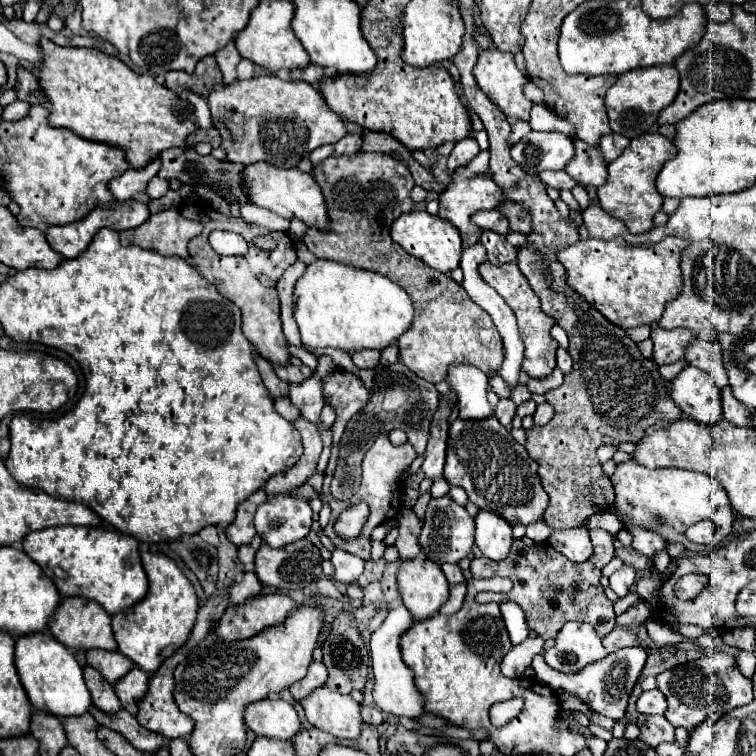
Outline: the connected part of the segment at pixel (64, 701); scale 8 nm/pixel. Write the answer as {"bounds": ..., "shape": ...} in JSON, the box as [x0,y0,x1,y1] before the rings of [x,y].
{"bounds":[16,630,92,718],"shape":[[[48,630],[20,636],[16,640],[16,668],[28,700],[38,712],[48,712],[60,718],[82,716],[90,712],[92,698],[84,684],[80,664],[66,646],[56,642],[56,638]]]}

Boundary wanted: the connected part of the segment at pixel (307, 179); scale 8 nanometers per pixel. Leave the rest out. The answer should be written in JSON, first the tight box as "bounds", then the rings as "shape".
{"bounds":[244,162,330,232],"shape":[[[256,162],[244,168],[244,180],[248,182],[250,188],[250,202],[262,208],[272,210],[278,216],[284,216],[288,220],[298,218],[302,220],[308,228],[318,228],[322,232],[330,230],[330,220],[328,220],[328,210],[326,202],[322,198],[322,190],[316,184],[316,178],[312,174],[304,174],[298,168],[276,168],[264,162]]]}

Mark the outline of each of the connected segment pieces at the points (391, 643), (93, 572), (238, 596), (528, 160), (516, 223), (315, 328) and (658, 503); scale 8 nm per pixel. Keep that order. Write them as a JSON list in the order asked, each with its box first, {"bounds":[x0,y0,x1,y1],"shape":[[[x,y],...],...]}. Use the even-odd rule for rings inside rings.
[{"bounds":[370,604,424,718],"shape":[[[396,604],[394,608],[388,608],[386,620],[372,634],[370,658],[372,658],[372,670],[374,670],[374,702],[376,702],[376,706],[394,716],[418,718],[424,712],[424,698],[416,690],[414,674],[404,664],[402,654],[400,654],[400,638],[412,624],[414,624],[414,618],[412,618],[412,614],[408,614],[408,608],[404,604]]]},{"bounds":[24,526,148,616],"shape":[[[52,526],[30,532],[24,538],[24,552],[52,578],[62,598],[90,598],[110,616],[138,604],[148,590],[146,572],[138,554],[138,540],[118,530],[104,526]]]},{"bounds":[228,572,262,606],"shape":[[[254,572],[242,574],[230,588],[228,588],[228,600],[232,606],[240,606],[242,602],[248,602],[248,598],[254,598],[262,592],[262,586]]]},{"bounds":[512,132,574,174],"shape":[[[530,132],[512,146],[512,158],[526,172],[540,174],[544,170],[564,170],[574,156],[574,144],[560,132]]]},{"bounds":[496,200,530,234],"shape":[[[502,200],[496,210],[508,218],[510,222],[510,230],[512,232],[522,232],[522,234],[528,234],[530,232],[530,214],[516,202],[510,202],[510,200]]]},{"bounds":[294,260,414,354],"shape":[[[316,260],[312,262],[304,276],[296,282],[294,288],[294,318],[300,328],[302,344],[306,348],[340,348],[350,354],[360,350],[384,350],[394,346],[398,338],[412,326],[414,322],[414,306],[410,296],[392,280],[382,274],[356,270],[352,266],[344,266],[332,260]]]},{"bounds":[612,460,734,552],"shape":[[[630,460],[616,466],[612,484],[616,488],[616,506],[624,514],[632,516],[640,526],[660,532],[668,542],[680,542],[688,550],[700,552],[702,546],[688,542],[684,536],[684,530],[690,524],[696,524],[706,518],[712,518],[716,527],[713,545],[723,542],[730,535],[732,522],[734,522],[732,506],[724,492],[724,486],[712,476],[704,476],[700,472],[686,472],[678,468],[650,470]],[[658,518],[662,518],[662,524]]]}]

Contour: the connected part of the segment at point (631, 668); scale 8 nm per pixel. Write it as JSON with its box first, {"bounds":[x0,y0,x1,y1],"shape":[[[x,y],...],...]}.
{"bounds":[532,648,646,720],"shape":[[[622,648],[618,652],[612,652],[608,654],[608,658],[604,660],[598,660],[594,664],[588,664],[586,668],[582,668],[580,672],[576,674],[562,674],[562,672],[554,672],[546,662],[542,654],[536,654],[532,658],[532,668],[536,672],[536,678],[550,686],[550,688],[562,688],[578,698],[582,698],[592,710],[596,710],[598,714],[602,716],[610,716],[614,720],[622,720],[624,718],[624,710],[626,710],[626,704],[628,704],[628,696],[646,664],[646,648]]]}

